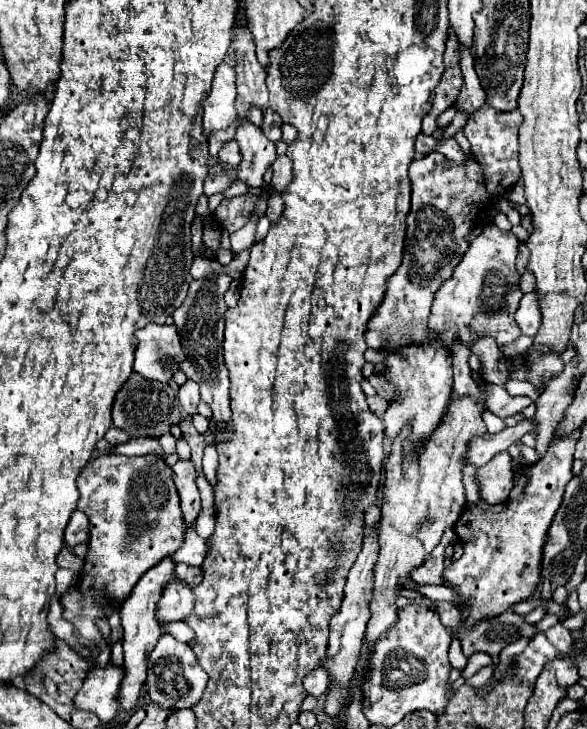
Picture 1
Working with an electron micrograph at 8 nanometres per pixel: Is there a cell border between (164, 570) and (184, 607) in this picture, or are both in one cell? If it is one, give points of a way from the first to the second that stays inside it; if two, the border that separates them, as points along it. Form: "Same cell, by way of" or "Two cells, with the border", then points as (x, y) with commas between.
Two cells, with the border (162, 627), (156, 620), (159, 601), (166, 586), (176, 578)

